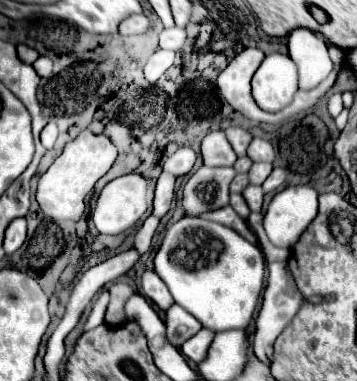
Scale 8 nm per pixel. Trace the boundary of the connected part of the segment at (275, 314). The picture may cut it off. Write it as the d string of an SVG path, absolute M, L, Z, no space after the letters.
M251 212L247 221L263 248L267 267L269 267L269 279L267 279L269 285L267 285L267 289L265 289L265 293L263 293L263 305L261 305L261 311L259 311L259 315L257 315L257 321L255 321L255 341L253 341L257 357L259 357L263 363L269 365L269 363L271 363L271 355L273 355L273 341L275 341L275 339L279 337L279 333L293 321L293 317L297 315L297 311L301 309L301 305L305 303L305 299L303 299L301 291L297 289L291 271L287 269L289 251L279 249L279 247L275 247L275 245L269 243L269 239L263 227L263 215L260 212Z

